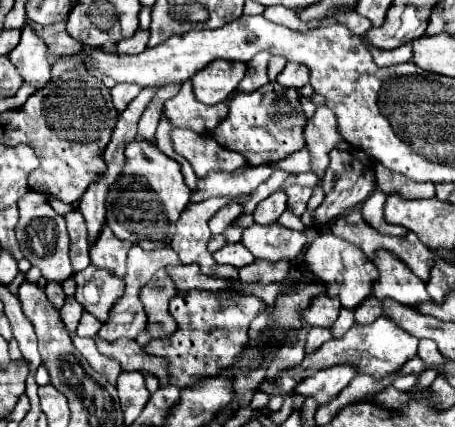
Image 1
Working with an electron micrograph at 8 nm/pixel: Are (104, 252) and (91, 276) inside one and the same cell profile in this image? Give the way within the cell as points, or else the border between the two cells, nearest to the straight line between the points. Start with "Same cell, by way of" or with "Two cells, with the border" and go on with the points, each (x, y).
Two cells, with the border (91, 264), (95, 265), (96, 267), (109, 269), (118, 277), (123, 278)

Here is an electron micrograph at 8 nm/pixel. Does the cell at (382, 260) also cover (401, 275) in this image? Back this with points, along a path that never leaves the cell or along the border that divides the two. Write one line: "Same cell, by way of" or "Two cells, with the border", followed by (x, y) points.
Same cell, by way of (400, 267)

